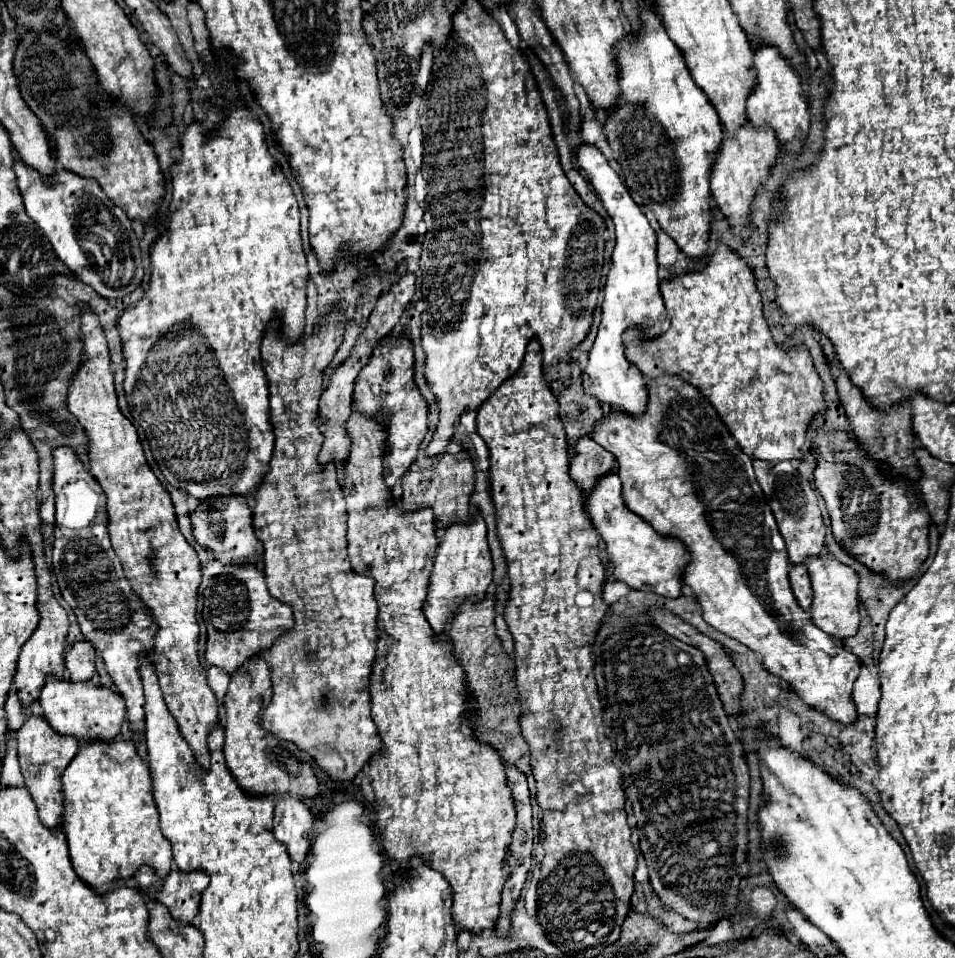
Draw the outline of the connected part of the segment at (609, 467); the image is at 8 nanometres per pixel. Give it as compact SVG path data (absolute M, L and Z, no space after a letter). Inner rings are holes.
M582 437L576 445L576 455L570 465L570 477L584 491L584 497L594 489L596 481L614 471L614 455L602 449L594 439Z

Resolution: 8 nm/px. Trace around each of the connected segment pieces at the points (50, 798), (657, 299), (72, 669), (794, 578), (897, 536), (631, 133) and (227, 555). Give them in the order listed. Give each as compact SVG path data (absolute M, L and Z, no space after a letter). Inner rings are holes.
M30 715L28 721L18 729L18 761L22 775L26 779L26 787L38 807L40 821L48 827L60 827L62 825L62 813L64 813L64 793L62 793L62 773L70 765L70 761L78 753L78 741L74 737L58 737L54 735L54 729L48 729L44 717Z
M582 145L578 151L578 163L588 173L590 185L616 225L616 249L612 253L612 267L604 287L606 295L602 305L602 323L582 377L584 391L586 395L596 397L600 405L608 405L610 409L618 411L622 409L622 413L630 415L642 415L648 401L648 381L642 377L642 373L638 373L638 369L634 369L634 365L628 363L622 333L628 327L640 327L640 331L652 339L668 331L670 319L660 295L658 279L656 233L596 145Z
M80 641L72 645L66 653L66 669L70 681L90 681L96 673L96 649L88 641Z
M804 565L790 567L790 585L798 599L798 605L804 611L808 611L808 607L812 605L812 587L810 587L810 577L808 577L808 571Z
M816 429L814 457L818 459L814 485L830 513L836 543L872 573L880 573L892 583L916 577L928 557L930 515L924 507L918 507L914 491L902 481L882 481L878 469L858 453L854 439L842 431Z
M644 13L642 21L646 21L646 37L628 37L618 49L622 97L616 109L606 115L604 135L610 143L614 161L620 165L626 177L628 187L632 187L634 193L642 197L644 205L656 215L662 229L690 259L702 259L708 255L712 221L710 173L714 157L724 141L724 131L716 109L708 103L702 89L698 89L692 81L682 53L666 35L662 21L658 21L654 13Z
M222 497L214 501L204 501L190 515L194 527L194 539L200 547L214 553L214 559L222 565L258 565L264 547L254 535L252 527L252 511L248 509L248 501L242 497Z

